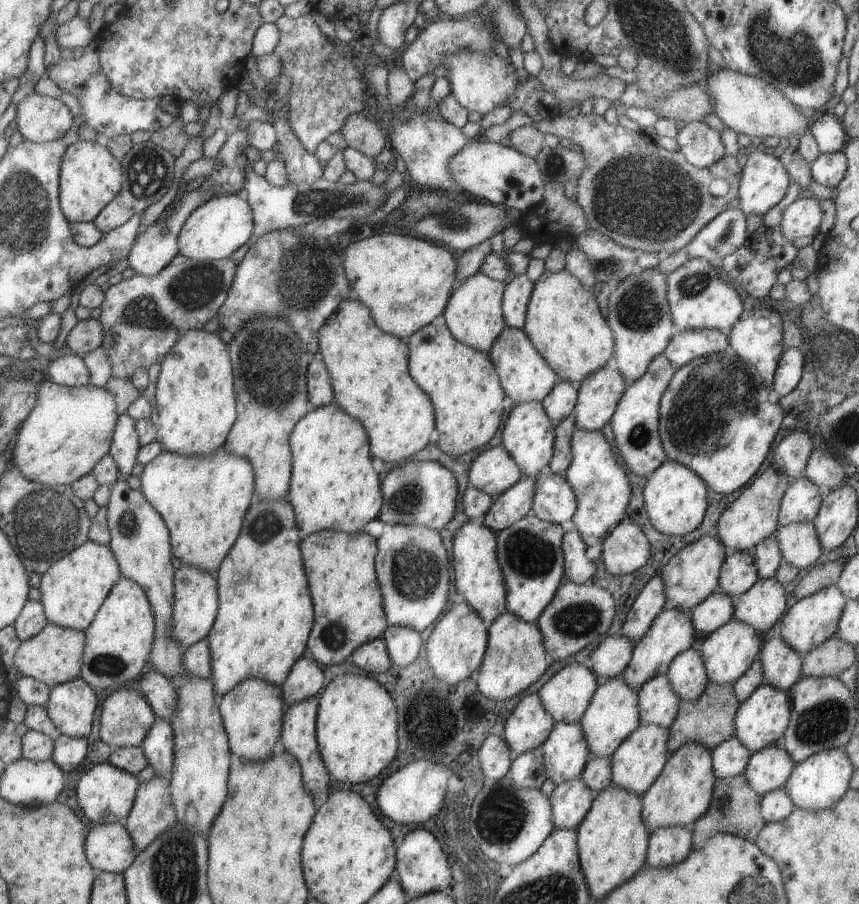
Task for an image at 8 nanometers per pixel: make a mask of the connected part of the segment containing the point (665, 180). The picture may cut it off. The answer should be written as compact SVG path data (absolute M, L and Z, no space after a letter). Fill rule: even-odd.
M590 113L576 117L563 114L540 121L527 120L544 135L553 134L569 138L581 148L585 164L576 180L576 203L581 207L589 228L596 230L626 249L637 252L675 252L687 246L693 237L717 214L740 206L738 186L743 168L737 165L735 156L723 155L718 161L705 168L689 164L681 151L667 151L653 141L647 140L640 131L632 131L620 125L608 124L603 115Z

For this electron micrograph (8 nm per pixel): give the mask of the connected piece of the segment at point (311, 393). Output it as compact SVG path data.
M315 356L306 370L306 387L310 404L314 407L328 405L334 394L324 362Z

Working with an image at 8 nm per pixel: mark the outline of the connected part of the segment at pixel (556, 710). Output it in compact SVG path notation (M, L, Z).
M573 661L552 675L536 693L539 695L544 711L551 715L553 722L579 723L591 700L591 695L598 687L595 679L596 674L584 663Z

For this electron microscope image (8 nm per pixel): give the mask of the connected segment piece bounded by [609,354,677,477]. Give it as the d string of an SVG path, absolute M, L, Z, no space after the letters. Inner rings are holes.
M665 355L654 356L643 376L626 385L609 420L617 452L629 471L636 475L646 477L667 460L658 433L658 410L661 395L676 369Z

